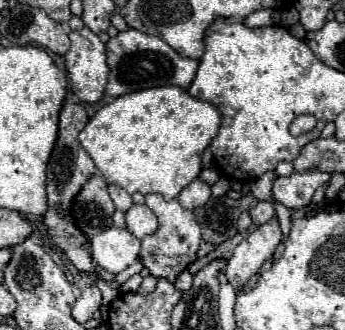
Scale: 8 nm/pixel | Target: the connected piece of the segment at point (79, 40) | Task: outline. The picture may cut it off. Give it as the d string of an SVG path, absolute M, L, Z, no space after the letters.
M89 27L71 31L69 39L71 49L65 55L65 69L71 89L83 103L97 103L109 77L105 45Z

